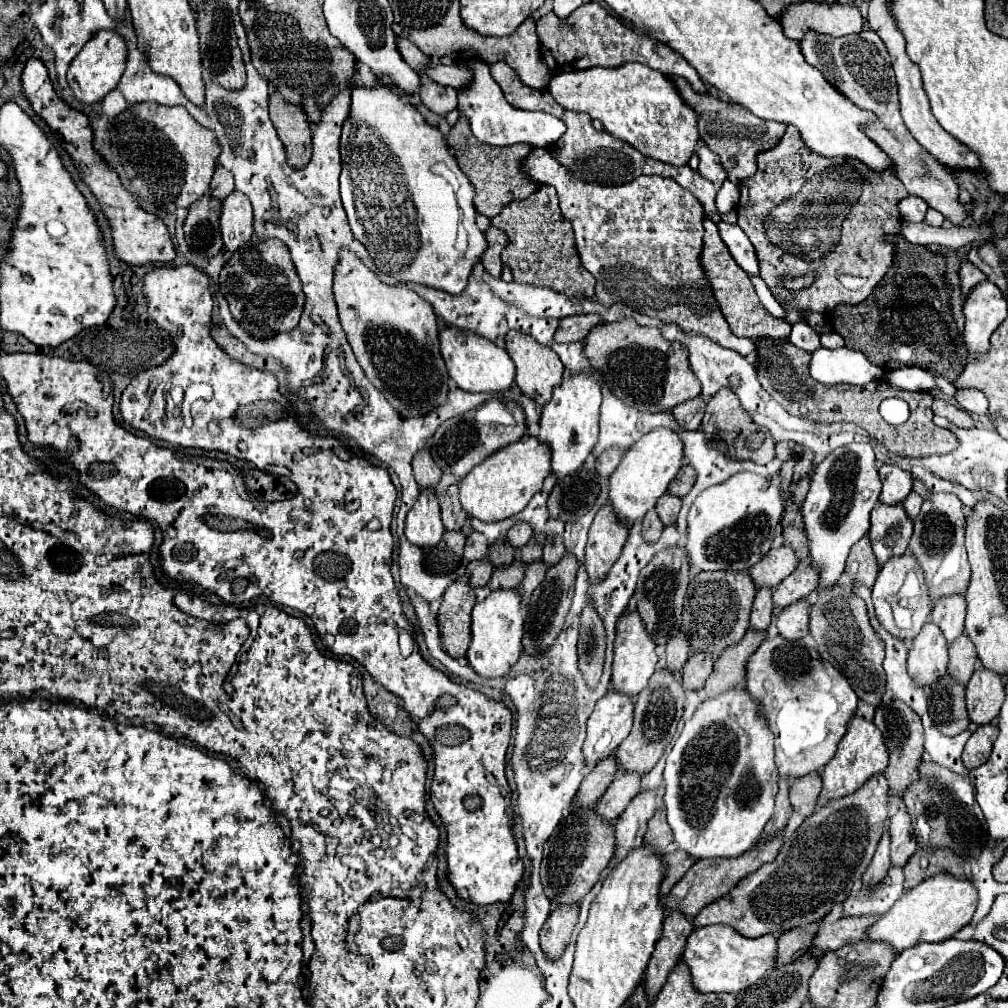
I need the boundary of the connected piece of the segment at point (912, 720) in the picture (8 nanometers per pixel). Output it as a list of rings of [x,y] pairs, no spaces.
[[[887,699],[875,709],[873,723],[881,729],[885,747],[889,751],[889,767],[885,769],[885,779],[889,783],[891,797],[893,795],[903,797],[903,791],[907,791],[907,785],[911,785],[911,783],[915,783],[915,779],[919,779],[919,763],[923,761],[923,741],[925,741],[921,719],[905,703]]]

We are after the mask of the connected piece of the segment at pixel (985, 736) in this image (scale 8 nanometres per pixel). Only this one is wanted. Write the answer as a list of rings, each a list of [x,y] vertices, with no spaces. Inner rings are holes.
[[[983,725],[969,737],[965,751],[963,751],[963,765],[967,769],[975,769],[989,759],[997,733],[999,733],[999,729],[995,725]]]

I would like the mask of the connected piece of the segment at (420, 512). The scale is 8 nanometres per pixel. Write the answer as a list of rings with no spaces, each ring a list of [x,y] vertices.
[[[421,491],[417,503],[407,513],[405,535],[417,547],[433,547],[443,537],[443,523],[439,515],[439,503],[433,491]]]

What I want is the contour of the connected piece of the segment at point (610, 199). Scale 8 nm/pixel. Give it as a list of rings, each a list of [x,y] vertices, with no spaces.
[[[531,149],[521,161],[521,173],[537,185],[551,185],[557,189],[559,207],[575,231],[575,243],[583,267],[597,279],[595,297],[603,307],[623,303],[641,315],[657,317],[663,323],[675,323],[685,333],[707,335],[721,347],[739,351],[741,355],[757,353],[757,343],[751,339],[735,337],[719,311],[719,305],[711,293],[711,287],[703,275],[699,263],[699,251],[703,245],[703,207],[689,191],[676,181],[657,175],[641,176],[627,185],[601,187],[587,185],[573,179],[565,167],[561,167],[547,149]]]

